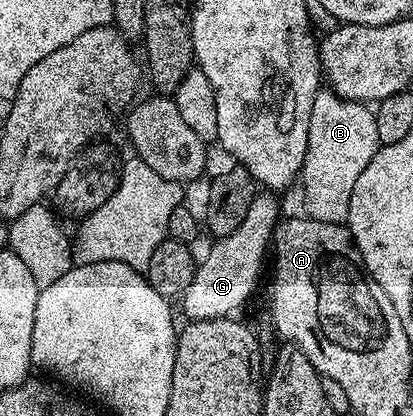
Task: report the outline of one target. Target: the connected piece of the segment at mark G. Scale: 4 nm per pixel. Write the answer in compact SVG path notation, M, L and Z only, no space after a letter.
M257 193L242 225L238 225L234 233L216 239L208 256L199 260L194 281L182 296L189 320L231 316L251 297L264 267L264 254L267 251L269 254L276 224L281 218L280 203L276 199L279 198L272 193Z

